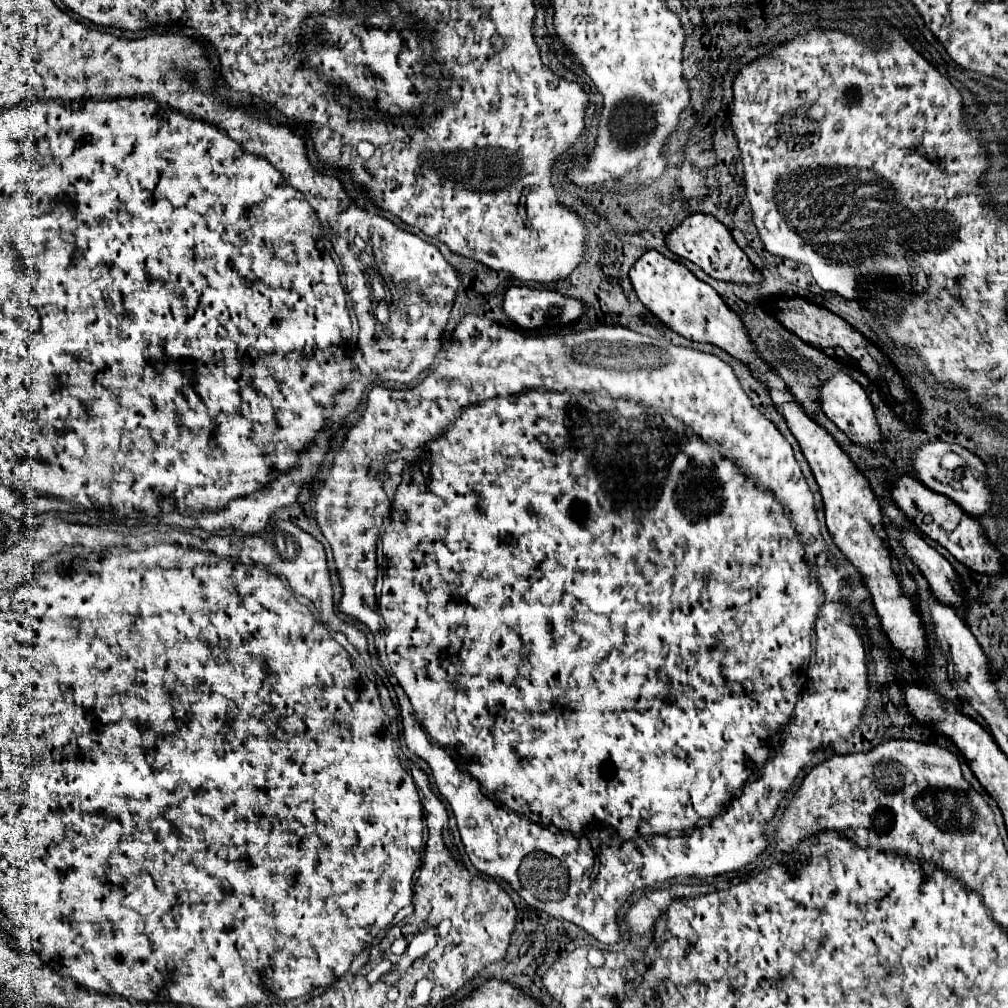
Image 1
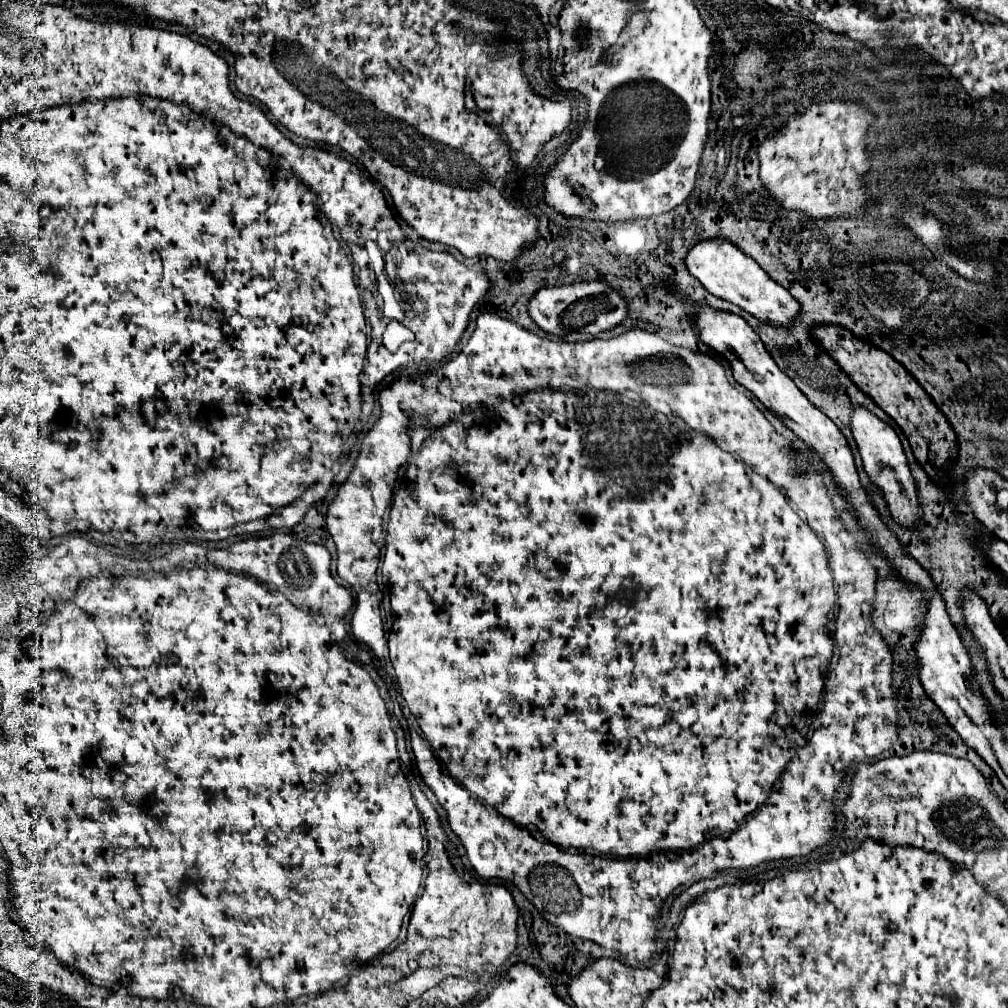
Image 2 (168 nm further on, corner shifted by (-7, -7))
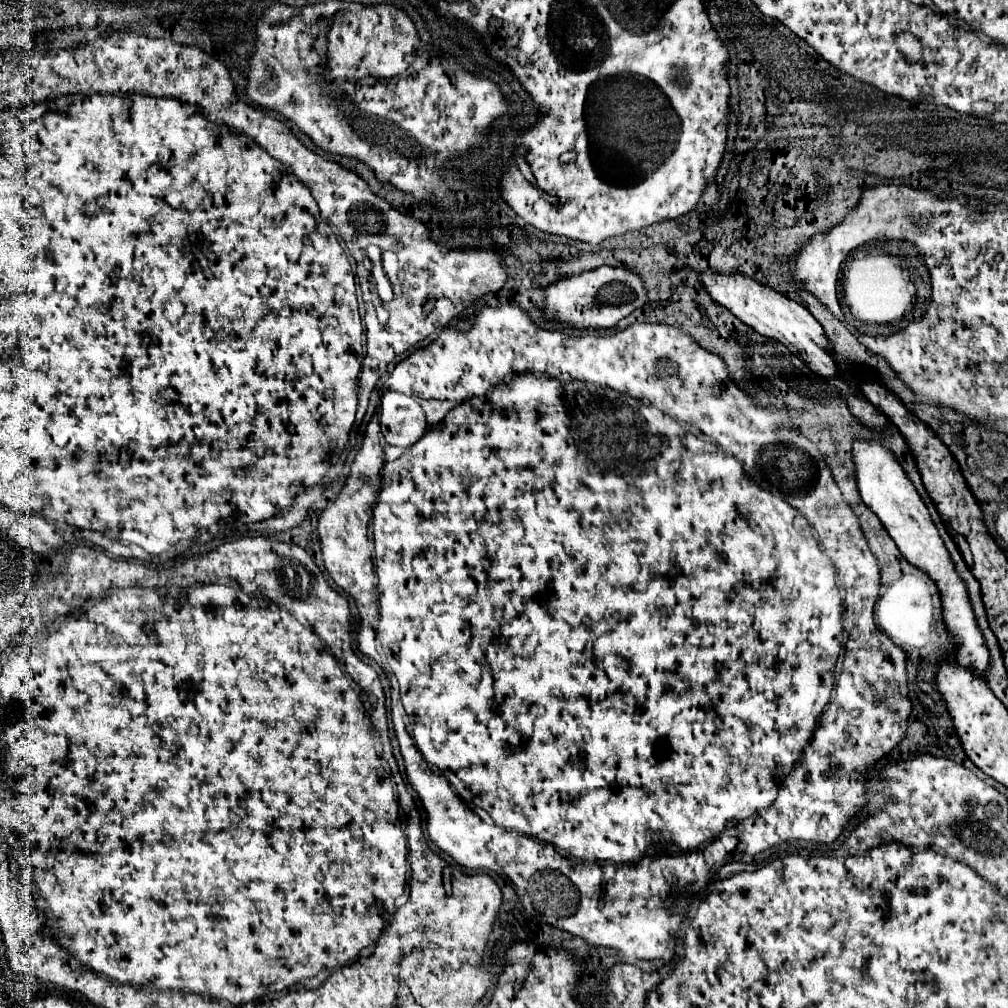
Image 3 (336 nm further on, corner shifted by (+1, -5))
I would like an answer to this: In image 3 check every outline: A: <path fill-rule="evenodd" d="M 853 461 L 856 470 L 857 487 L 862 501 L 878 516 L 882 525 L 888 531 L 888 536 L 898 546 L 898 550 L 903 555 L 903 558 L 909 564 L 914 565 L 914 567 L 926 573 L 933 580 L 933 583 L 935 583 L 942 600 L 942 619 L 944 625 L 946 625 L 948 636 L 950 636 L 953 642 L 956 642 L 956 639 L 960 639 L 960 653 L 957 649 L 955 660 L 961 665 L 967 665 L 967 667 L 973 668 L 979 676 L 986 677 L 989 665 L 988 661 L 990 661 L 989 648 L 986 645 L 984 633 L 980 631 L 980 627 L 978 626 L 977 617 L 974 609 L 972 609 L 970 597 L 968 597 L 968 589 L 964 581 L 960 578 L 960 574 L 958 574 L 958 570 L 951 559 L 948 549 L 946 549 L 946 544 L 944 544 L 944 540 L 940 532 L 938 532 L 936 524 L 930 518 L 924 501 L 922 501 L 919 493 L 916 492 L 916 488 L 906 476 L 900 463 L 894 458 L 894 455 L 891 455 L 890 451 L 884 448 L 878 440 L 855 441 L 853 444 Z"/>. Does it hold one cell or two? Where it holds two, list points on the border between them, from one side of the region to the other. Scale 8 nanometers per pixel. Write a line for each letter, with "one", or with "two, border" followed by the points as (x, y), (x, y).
A: one

